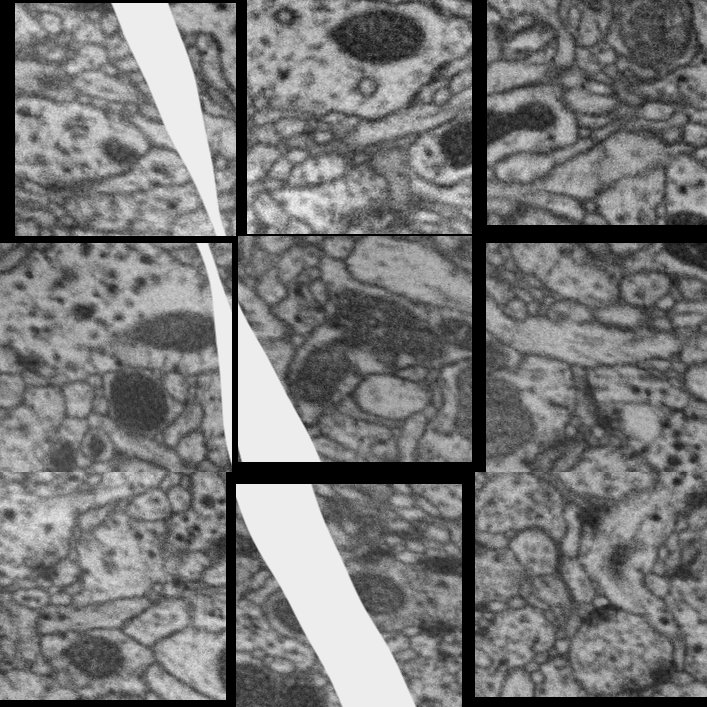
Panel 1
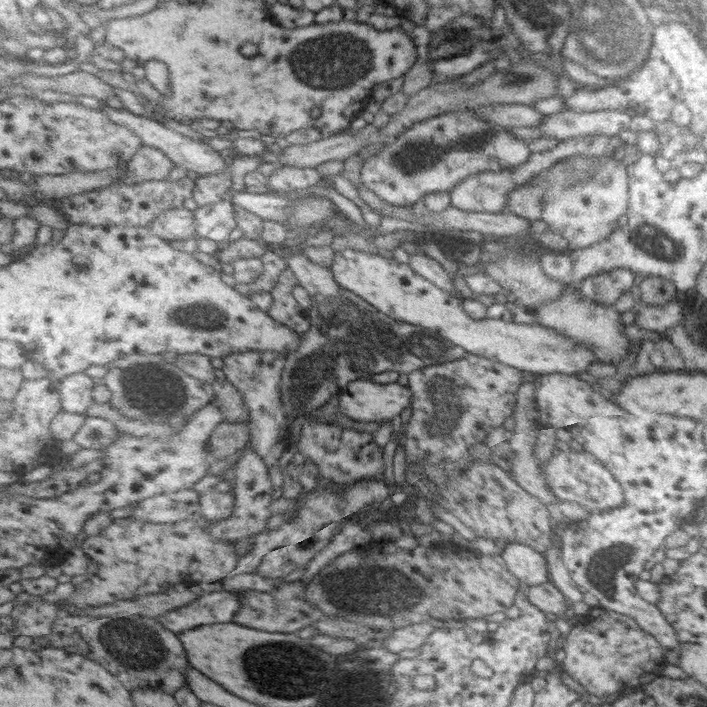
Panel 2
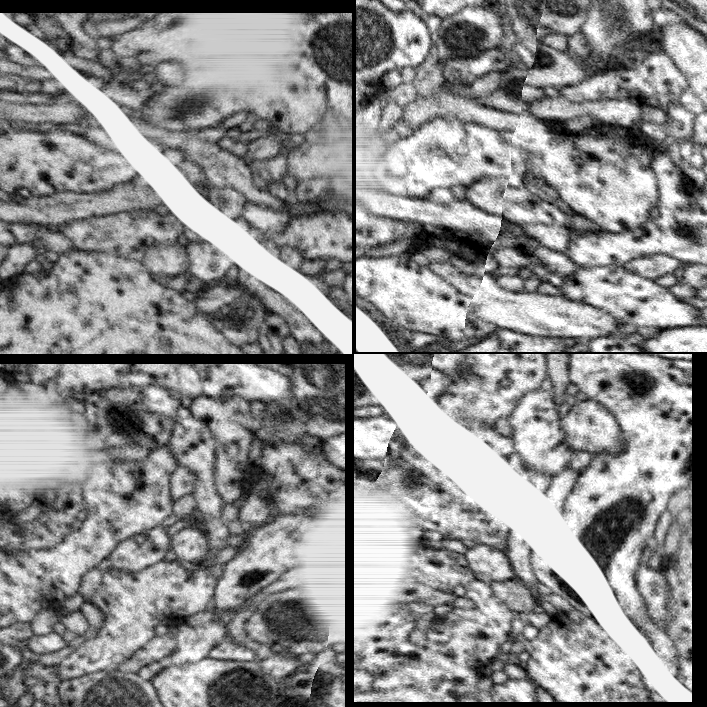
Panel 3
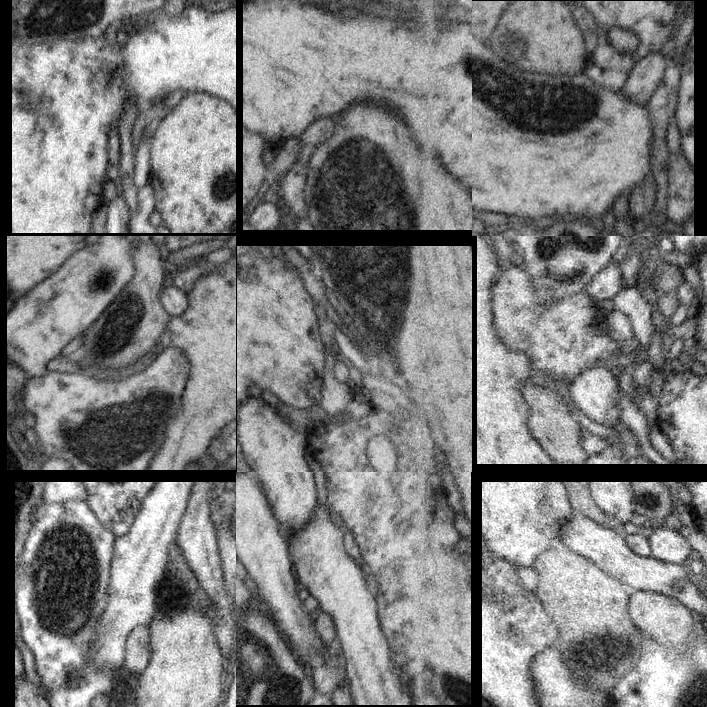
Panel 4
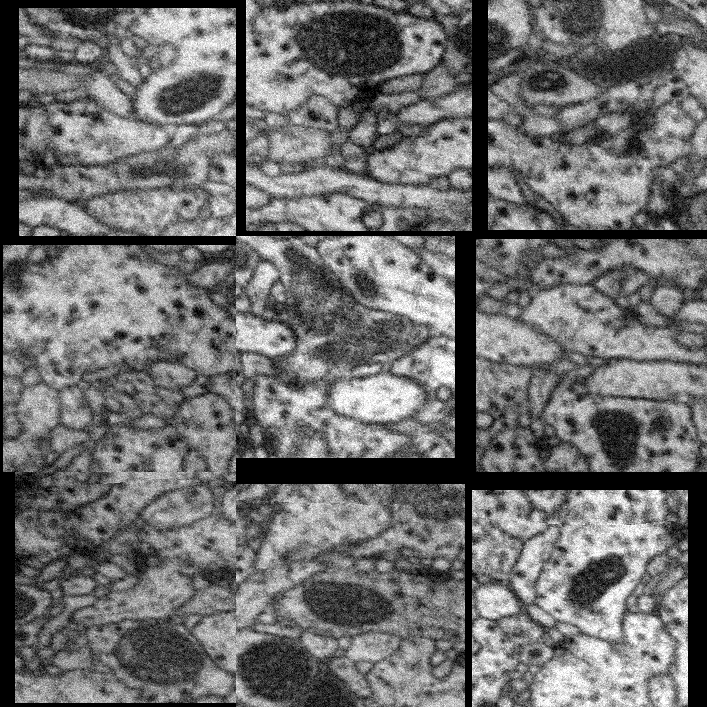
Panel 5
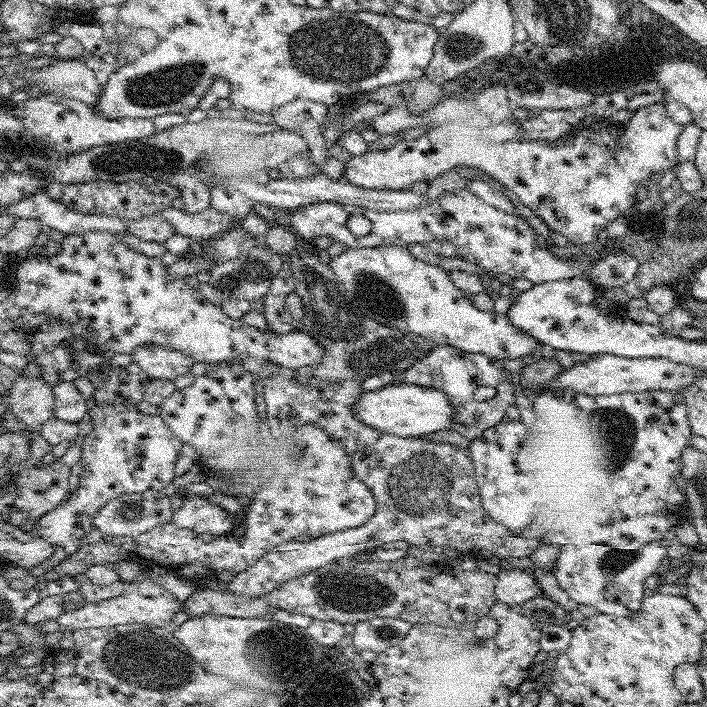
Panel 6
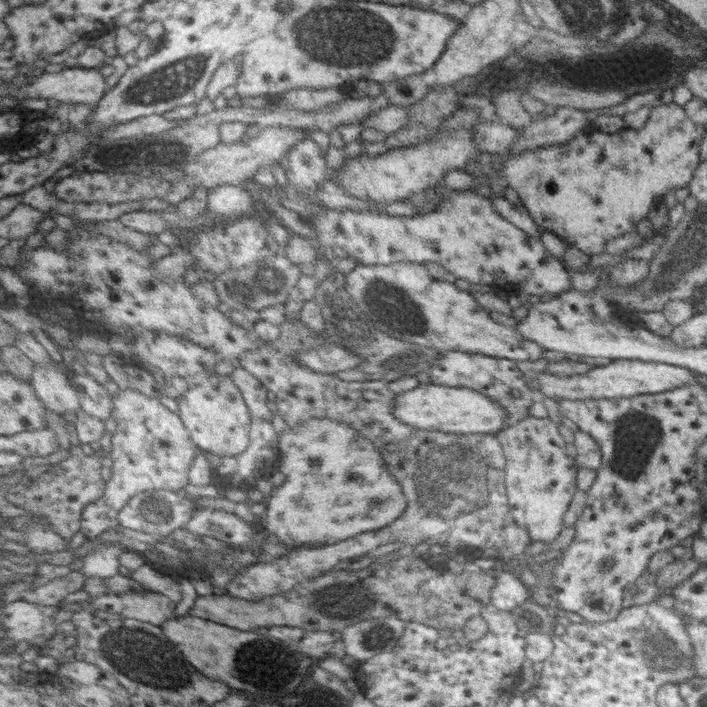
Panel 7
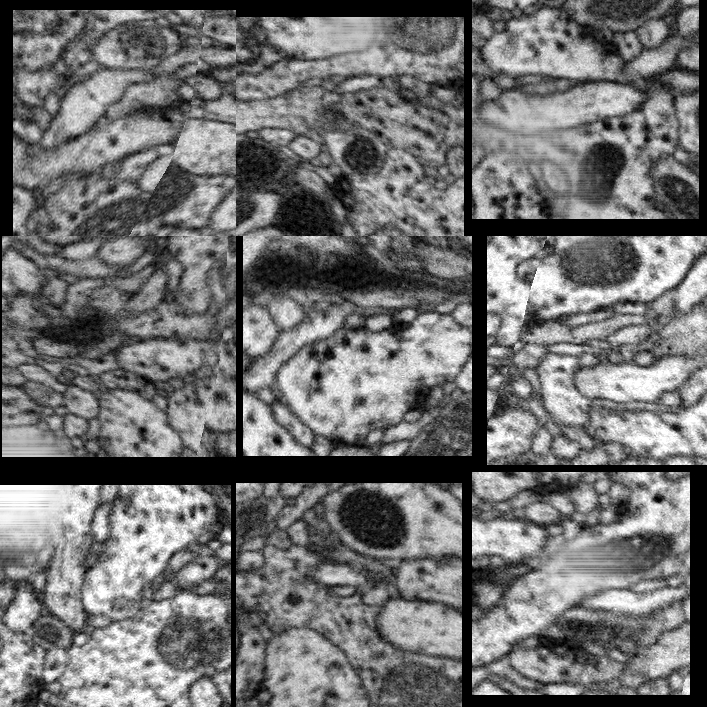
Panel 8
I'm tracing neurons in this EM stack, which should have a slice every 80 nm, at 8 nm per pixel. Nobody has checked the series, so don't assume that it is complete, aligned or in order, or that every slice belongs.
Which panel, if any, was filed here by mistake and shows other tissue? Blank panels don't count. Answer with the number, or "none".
4

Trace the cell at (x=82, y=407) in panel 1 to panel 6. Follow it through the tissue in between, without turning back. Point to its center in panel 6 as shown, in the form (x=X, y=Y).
(x=73, y=406)

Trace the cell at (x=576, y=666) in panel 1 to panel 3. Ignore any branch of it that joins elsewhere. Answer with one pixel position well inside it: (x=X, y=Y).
(x=583, y=665)

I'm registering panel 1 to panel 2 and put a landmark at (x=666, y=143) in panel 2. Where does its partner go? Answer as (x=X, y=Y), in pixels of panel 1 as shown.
(x=706, y=133)

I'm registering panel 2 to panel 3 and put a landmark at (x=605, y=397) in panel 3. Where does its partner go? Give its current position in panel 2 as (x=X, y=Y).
(x=596, y=449)

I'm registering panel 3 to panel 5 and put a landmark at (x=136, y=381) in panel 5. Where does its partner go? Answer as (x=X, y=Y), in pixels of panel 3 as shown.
(x=118, y=402)

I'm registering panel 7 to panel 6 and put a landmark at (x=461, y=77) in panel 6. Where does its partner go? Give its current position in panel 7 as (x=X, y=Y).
(x=474, y=72)

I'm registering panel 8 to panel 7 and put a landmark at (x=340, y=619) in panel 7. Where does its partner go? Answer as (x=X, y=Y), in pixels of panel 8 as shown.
(x=327, y=130)

